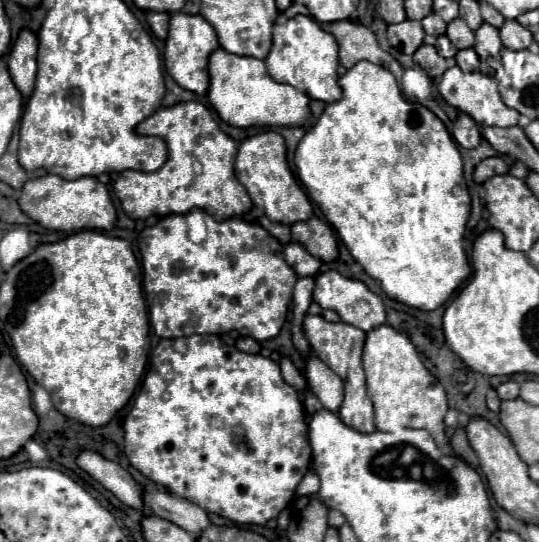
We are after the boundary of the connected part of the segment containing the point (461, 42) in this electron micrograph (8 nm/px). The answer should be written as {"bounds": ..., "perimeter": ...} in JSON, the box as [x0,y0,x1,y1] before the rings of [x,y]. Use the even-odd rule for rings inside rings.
{"bounds":[447,19,475,49],"perimeter":[[[453,19],[453,23],[447,25],[447,33],[449,41],[457,47],[457,49],[467,49],[467,47],[473,47],[475,43],[475,33],[467,27],[467,23],[463,19]]]}

